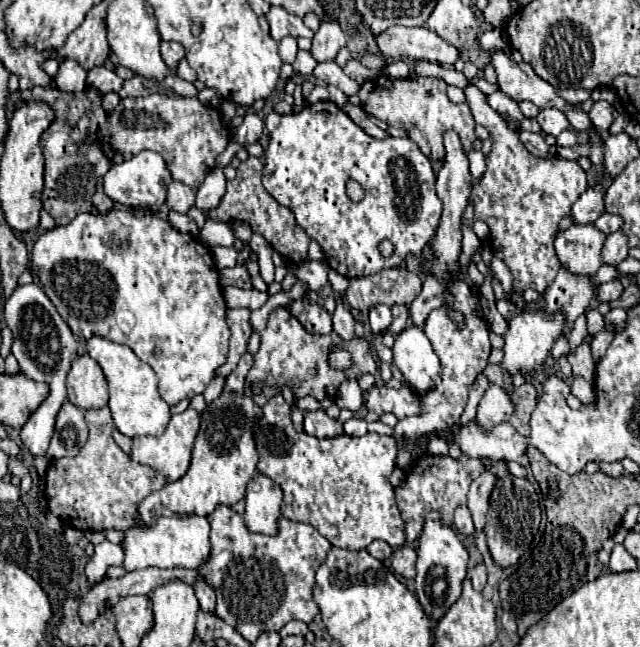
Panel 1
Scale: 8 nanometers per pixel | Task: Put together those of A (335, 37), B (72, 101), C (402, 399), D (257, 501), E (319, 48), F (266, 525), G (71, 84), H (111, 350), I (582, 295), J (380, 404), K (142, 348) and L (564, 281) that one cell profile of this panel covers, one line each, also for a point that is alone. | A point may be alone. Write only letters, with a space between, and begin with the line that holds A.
A E
B
C J
D F
G
H
I L
K

